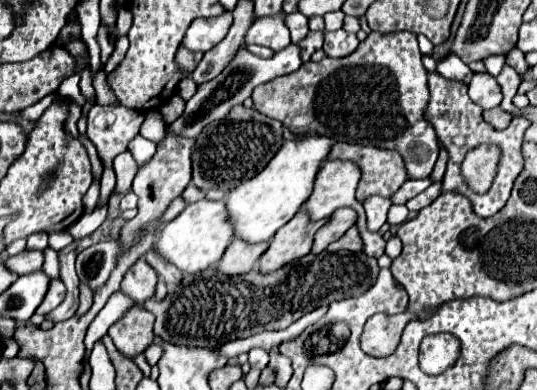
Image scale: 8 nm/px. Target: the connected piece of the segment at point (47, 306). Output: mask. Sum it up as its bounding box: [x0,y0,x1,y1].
[37,278,65,314]

